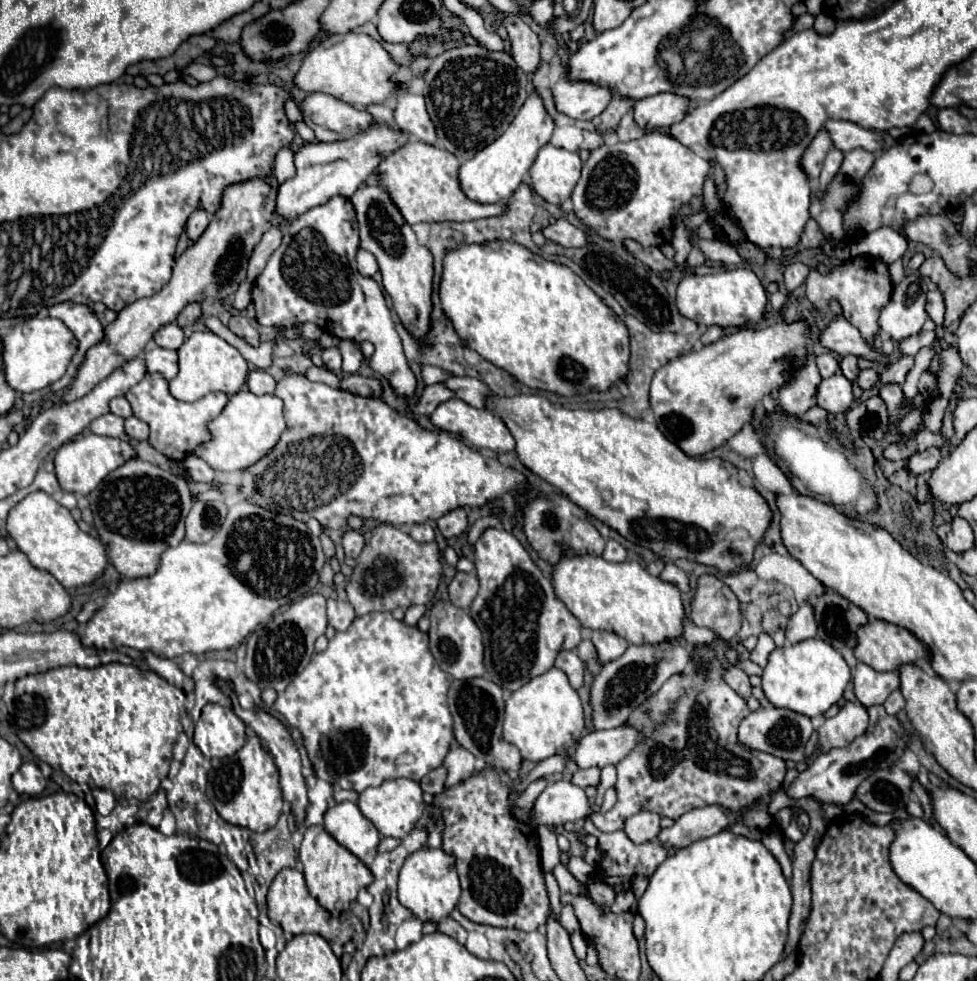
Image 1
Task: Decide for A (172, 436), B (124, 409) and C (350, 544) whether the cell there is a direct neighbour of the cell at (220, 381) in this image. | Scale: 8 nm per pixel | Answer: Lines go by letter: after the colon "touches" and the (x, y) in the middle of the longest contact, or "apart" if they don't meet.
A: touches (197, 399)
B: apart
C: apart

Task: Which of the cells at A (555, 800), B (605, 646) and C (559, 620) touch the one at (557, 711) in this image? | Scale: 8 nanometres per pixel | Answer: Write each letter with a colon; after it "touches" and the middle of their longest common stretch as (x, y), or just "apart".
A: apart
B: apart
C: touches (530, 679)

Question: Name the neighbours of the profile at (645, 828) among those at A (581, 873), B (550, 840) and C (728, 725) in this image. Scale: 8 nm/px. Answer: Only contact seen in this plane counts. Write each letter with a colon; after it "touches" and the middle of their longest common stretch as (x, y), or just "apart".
A: apart
B: apart
C: touches (641, 811)

